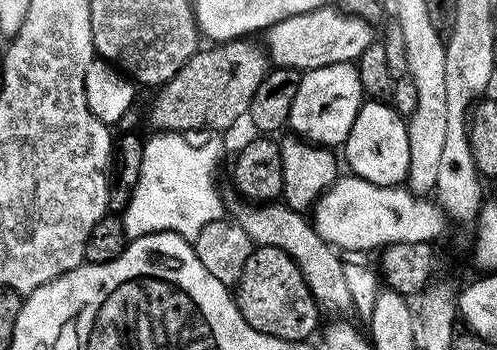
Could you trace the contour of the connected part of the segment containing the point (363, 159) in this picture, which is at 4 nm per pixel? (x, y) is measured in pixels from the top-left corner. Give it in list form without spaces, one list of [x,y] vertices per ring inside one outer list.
[[[385,102],[362,103],[343,145],[352,175],[379,186],[400,185],[409,175],[409,129],[403,116],[389,106]]]

